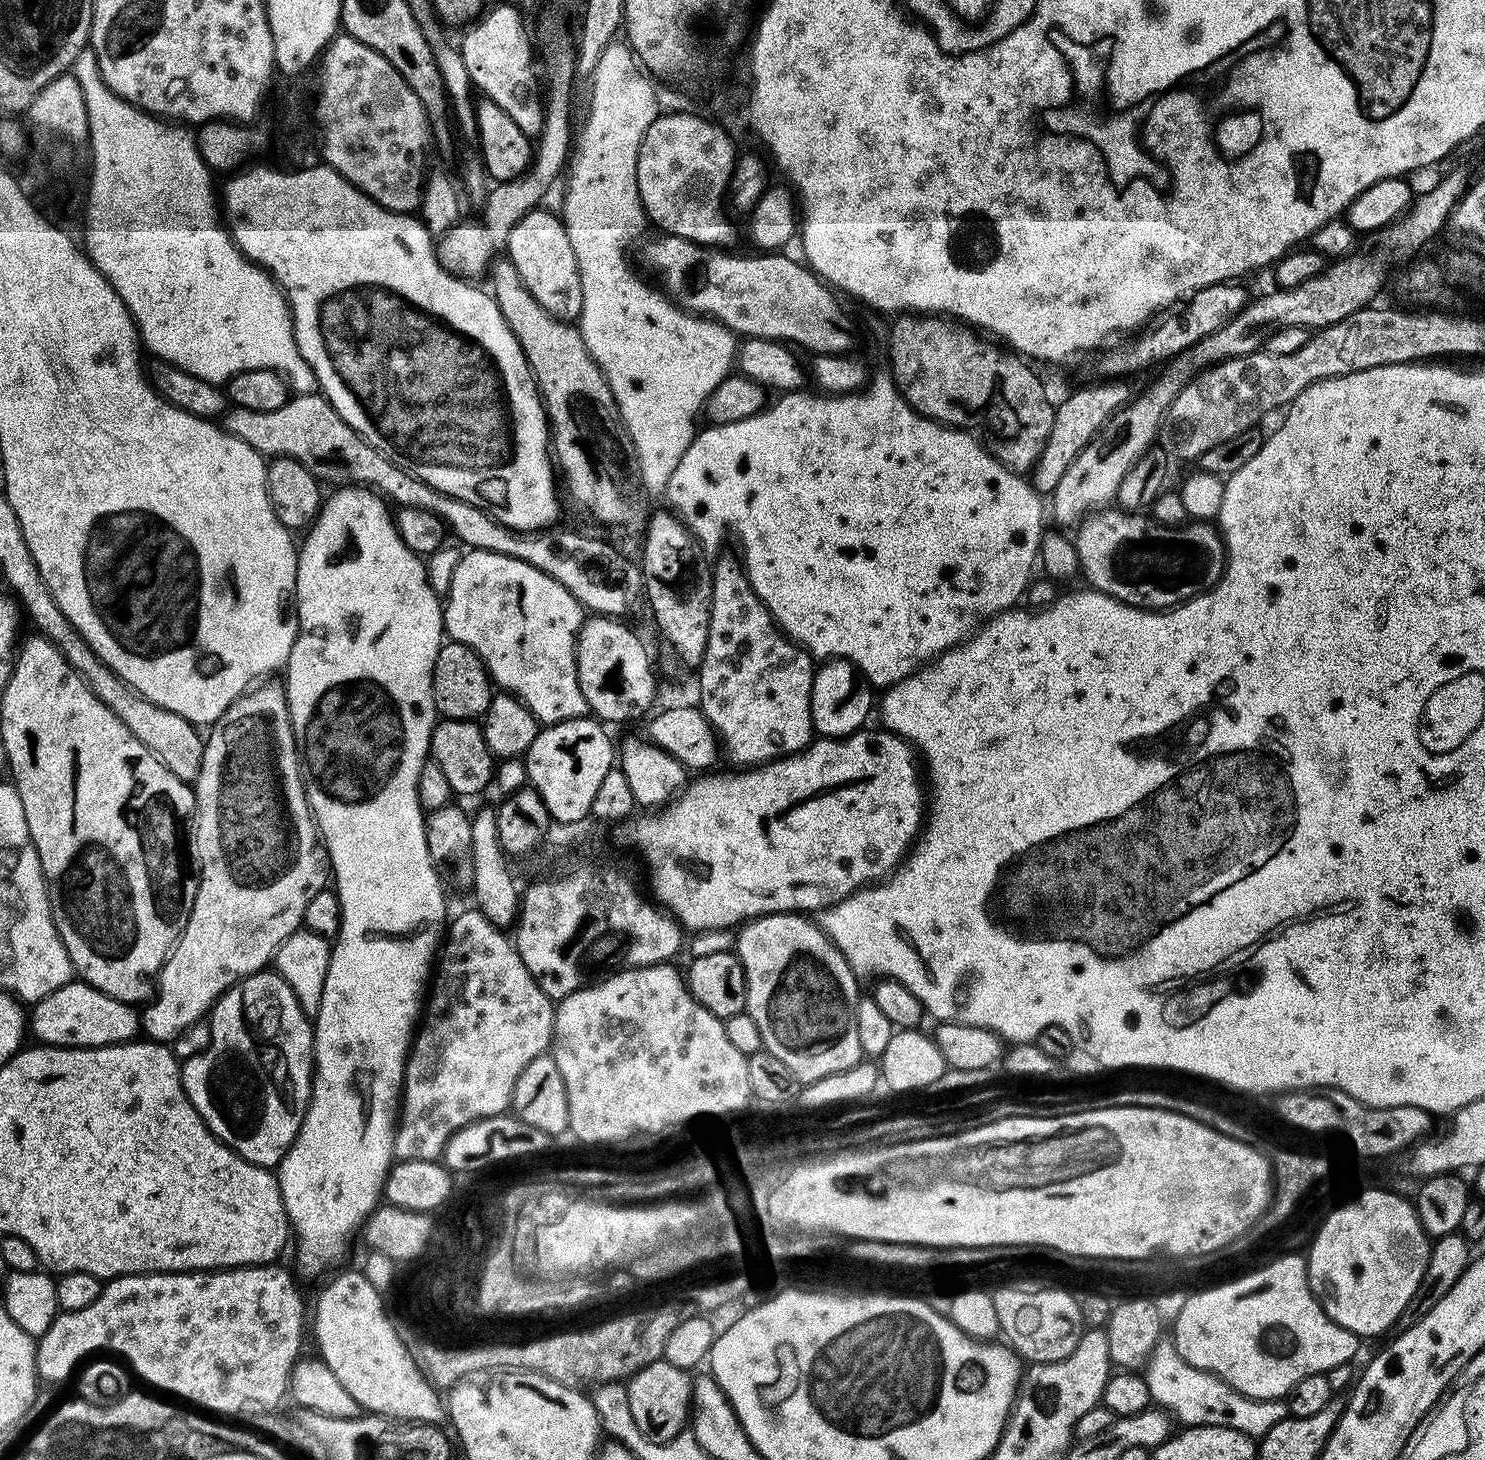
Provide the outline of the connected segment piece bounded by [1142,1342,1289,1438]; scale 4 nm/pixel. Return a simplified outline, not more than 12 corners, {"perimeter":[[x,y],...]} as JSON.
{"perimeter":[[1157,1344],[1142,1375],[1184,1426],[1259,1438],[1289,1417]]}

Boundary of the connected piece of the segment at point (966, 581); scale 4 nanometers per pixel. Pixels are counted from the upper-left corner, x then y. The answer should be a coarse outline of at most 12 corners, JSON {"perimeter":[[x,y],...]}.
{"perimeter":[[891,375],[697,431],[667,507],[887,690],[1046,504]]}

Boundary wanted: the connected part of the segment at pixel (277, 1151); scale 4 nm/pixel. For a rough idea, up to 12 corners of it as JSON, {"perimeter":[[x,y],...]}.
{"perimeter":[[275,970],[183,1061],[212,1135],[269,1170],[312,1100],[313,1021]]}

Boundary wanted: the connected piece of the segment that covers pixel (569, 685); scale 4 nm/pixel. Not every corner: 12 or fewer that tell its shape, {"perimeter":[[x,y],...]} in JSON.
{"perimeter":[[468,550],[444,631],[541,725],[588,712],[585,609],[554,578]]}

